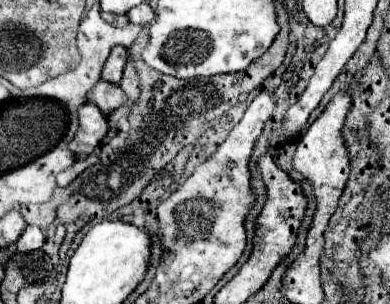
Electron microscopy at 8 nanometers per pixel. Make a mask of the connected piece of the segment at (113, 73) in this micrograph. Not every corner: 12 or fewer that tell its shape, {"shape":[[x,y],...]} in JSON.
{"shape":[[114,47],[102,79],[120,83],[126,57],[126,47]]}

